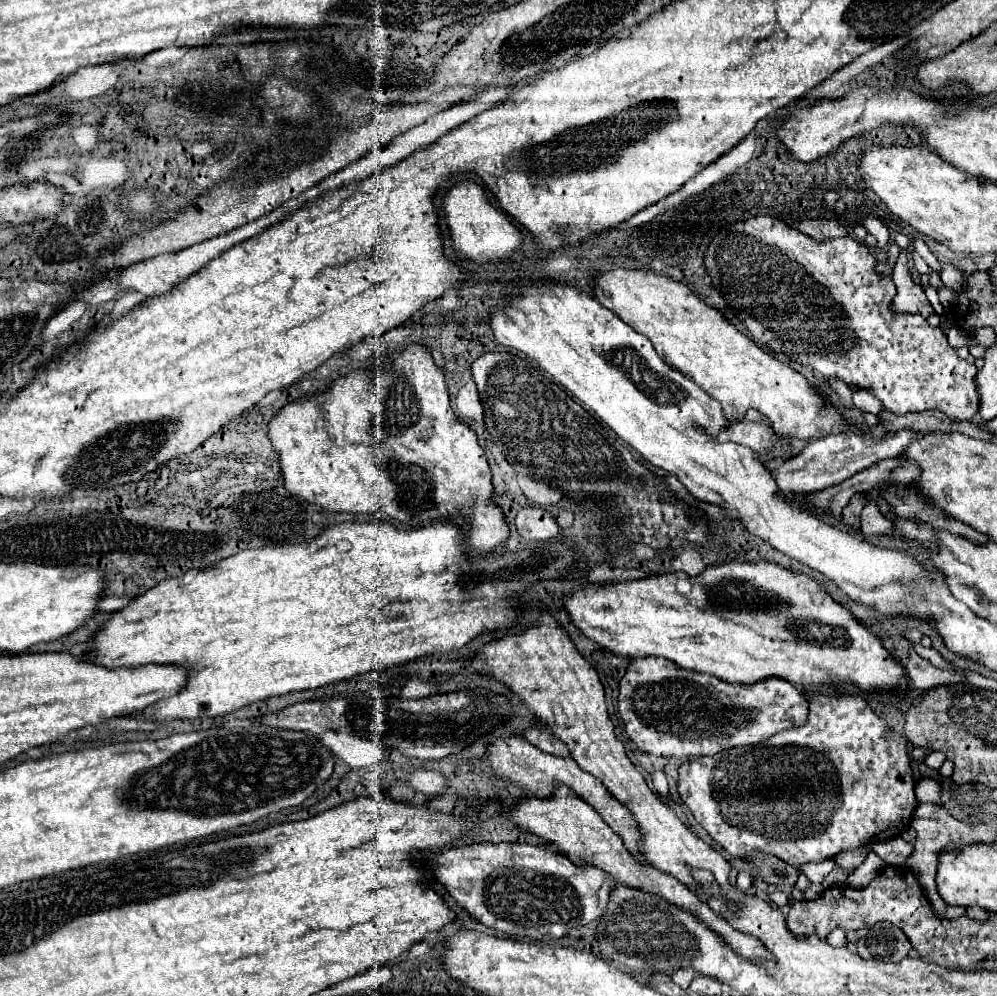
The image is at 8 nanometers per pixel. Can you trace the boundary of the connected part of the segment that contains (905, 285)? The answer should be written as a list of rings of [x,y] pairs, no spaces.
[[[901,249],[897,259],[897,271],[893,271],[893,281],[897,285],[897,295],[893,299],[891,309],[895,313],[919,313],[923,317],[929,317],[935,313],[931,303],[927,301],[923,287],[917,285],[907,267],[907,249]]]

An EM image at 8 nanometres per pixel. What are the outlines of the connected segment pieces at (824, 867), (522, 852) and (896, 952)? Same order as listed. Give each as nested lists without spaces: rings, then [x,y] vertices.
[[[827,859],[827,861],[821,861],[821,863],[803,865],[803,867],[799,867],[799,871],[803,871],[809,877],[809,881],[817,881],[819,883],[831,871],[831,867],[833,867],[833,861]]]
[[[471,843],[463,847],[451,847],[439,853],[429,853],[427,863],[433,867],[437,881],[447,893],[479,923],[497,929],[513,939],[531,939],[549,943],[567,935],[573,927],[587,925],[603,915],[613,887],[613,879],[597,867],[577,867],[559,851],[551,853],[539,845],[525,843]]]
[[[881,921],[881,923],[875,923],[867,931],[867,935],[863,935],[855,943],[855,947],[861,959],[879,959],[885,963],[899,963],[901,959],[907,957],[911,943],[899,927],[887,921]]]

